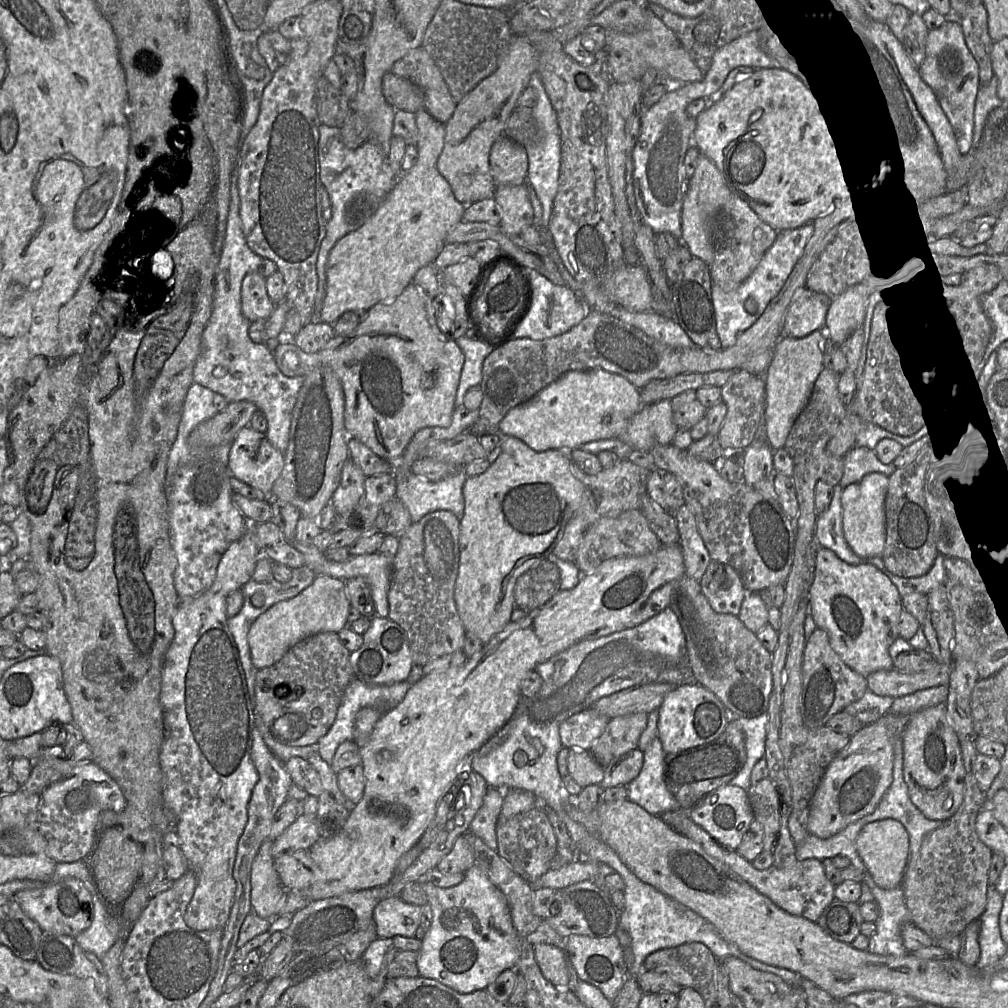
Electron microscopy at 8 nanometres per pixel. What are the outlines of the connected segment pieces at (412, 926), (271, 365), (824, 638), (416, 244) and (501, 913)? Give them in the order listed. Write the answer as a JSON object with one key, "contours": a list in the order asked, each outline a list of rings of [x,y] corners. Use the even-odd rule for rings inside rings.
{"contours":[[[[400,896],[381,900],[373,910],[377,938],[415,937],[420,920],[421,906],[406,903]]],[[[239,160],[231,175],[231,200],[225,240],[215,273],[213,308],[202,334],[201,352],[193,369],[193,381],[221,394],[228,403],[243,400],[254,403],[266,416],[267,429],[264,433],[267,439],[277,450],[285,453],[292,411],[304,377],[285,376],[275,362],[273,351],[265,343],[256,344],[249,337],[251,322],[242,312],[242,282],[248,274],[258,271],[263,258],[250,249],[243,231],[238,180]]],[[[821,628],[806,640],[802,664],[803,688],[800,713],[810,728],[825,726],[828,720],[847,705],[863,697],[868,690],[867,676],[847,665],[831,647],[828,634]]],[[[425,109],[416,112],[415,116],[418,128],[417,163],[401,175],[374,215],[359,229],[340,239],[329,254],[326,295],[319,318],[324,323],[333,325],[346,312],[366,314],[378,303],[394,301],[413,282],[419,269],[435,262],[446,244],[445,239],[450,229],[463,221],[466,206],[455,198],[450,184],[437,169],[437,160],[444,147],[446,126]]],[[[477,864],[464,873],[464,879],[456,886],[442,888],[431,883],[421,885],[432,910],[432,922],[418,951],[416,964],[419,976],[435,979],[466,994],[486,989],[499,973],[515,968],[519,959],[519,935],[513,925],[506,898]]]]}

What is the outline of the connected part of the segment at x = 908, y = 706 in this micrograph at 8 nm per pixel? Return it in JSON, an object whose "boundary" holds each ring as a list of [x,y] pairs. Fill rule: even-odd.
{"boundary":[[[949,683],[918,690],[896,698],[890,711],[896,714],[914,714],[923,708],[946,703],[949,692]]]}

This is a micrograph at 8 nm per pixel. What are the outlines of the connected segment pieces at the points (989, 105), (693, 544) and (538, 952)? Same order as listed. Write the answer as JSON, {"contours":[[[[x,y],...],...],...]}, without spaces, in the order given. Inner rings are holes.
{"contours":[[[[994,76],[989,84],[980,84],[974,106],[972,141],[967,141],[965,137],[958,141],[958,148],[962,156],[969,153],[971,146],[974,149],[978,145],[989,114],[1003,105],[1005,102],[1002,102],[997,96],[997,83]]],[[[684,503],[674,513],[680,535],[679,545],[682,549],[686,574],[700,582],[710,561],[710,554],[698,531],[696,519]]],[[[552,944],[534,945],[535,960],[546,980],[556,988],[567,988],[569,983],[568,958],[566,952]]]]}

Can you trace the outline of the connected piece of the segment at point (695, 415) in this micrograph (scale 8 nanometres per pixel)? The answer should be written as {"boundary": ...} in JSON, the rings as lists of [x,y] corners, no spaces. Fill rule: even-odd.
{"boundary":[[[689,389],[671,399],[673,420],[678,428],[691,429],[706,414],[707,408],[702,405],[696,391]]]}

